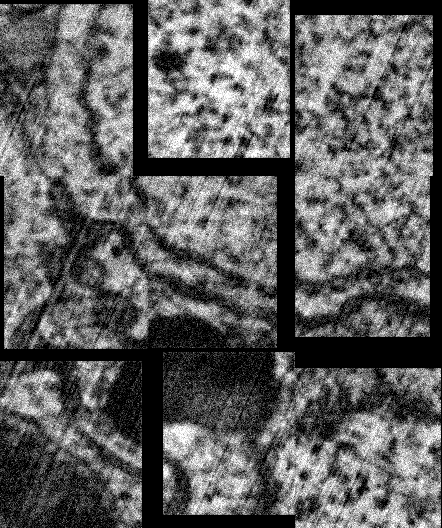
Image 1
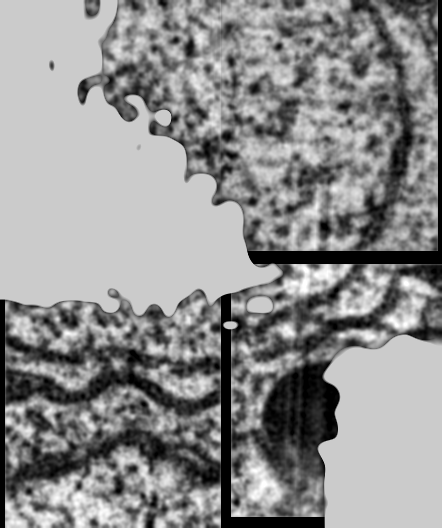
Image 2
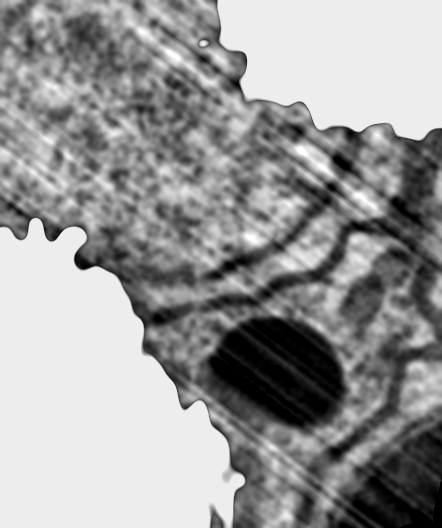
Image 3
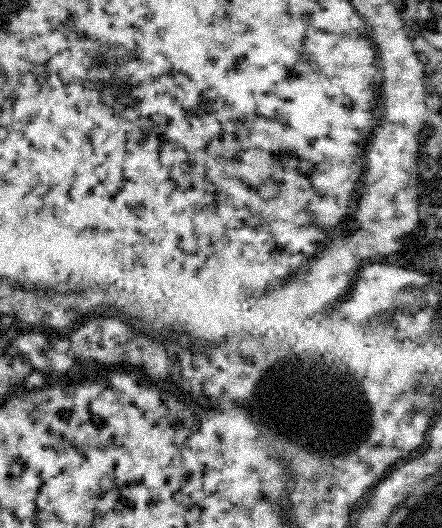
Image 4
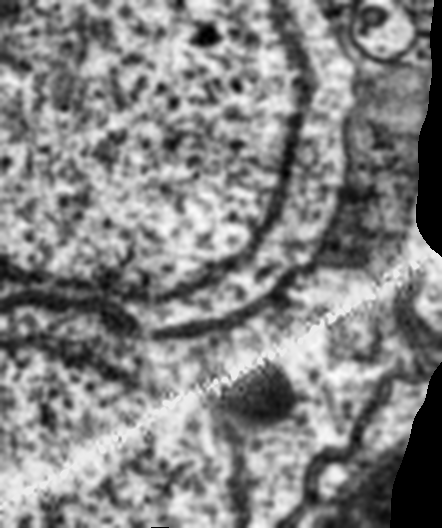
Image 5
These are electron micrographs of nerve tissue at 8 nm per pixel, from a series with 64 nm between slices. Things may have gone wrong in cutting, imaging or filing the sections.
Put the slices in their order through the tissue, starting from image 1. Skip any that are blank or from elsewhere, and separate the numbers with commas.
1, 2, 3, 4, 5

